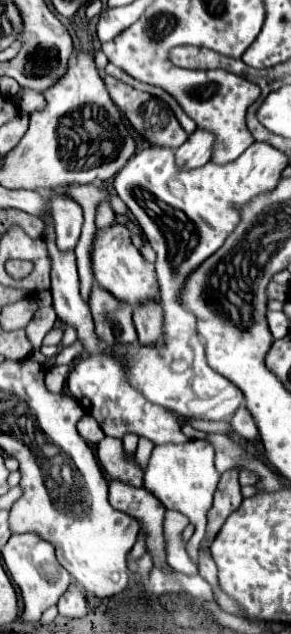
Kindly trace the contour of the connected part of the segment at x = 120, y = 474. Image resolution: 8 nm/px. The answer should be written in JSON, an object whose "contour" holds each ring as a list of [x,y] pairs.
{"contour":[[[104,438],[98,444],[98,462],[104,468],[104,472],[108,474],[110,480],[120,480],[128,486],[142,486],[142,470],[138,470],[134,460],[126,460],[124,458],[124,450],[122,450],[122,440],[118,438]]]}

